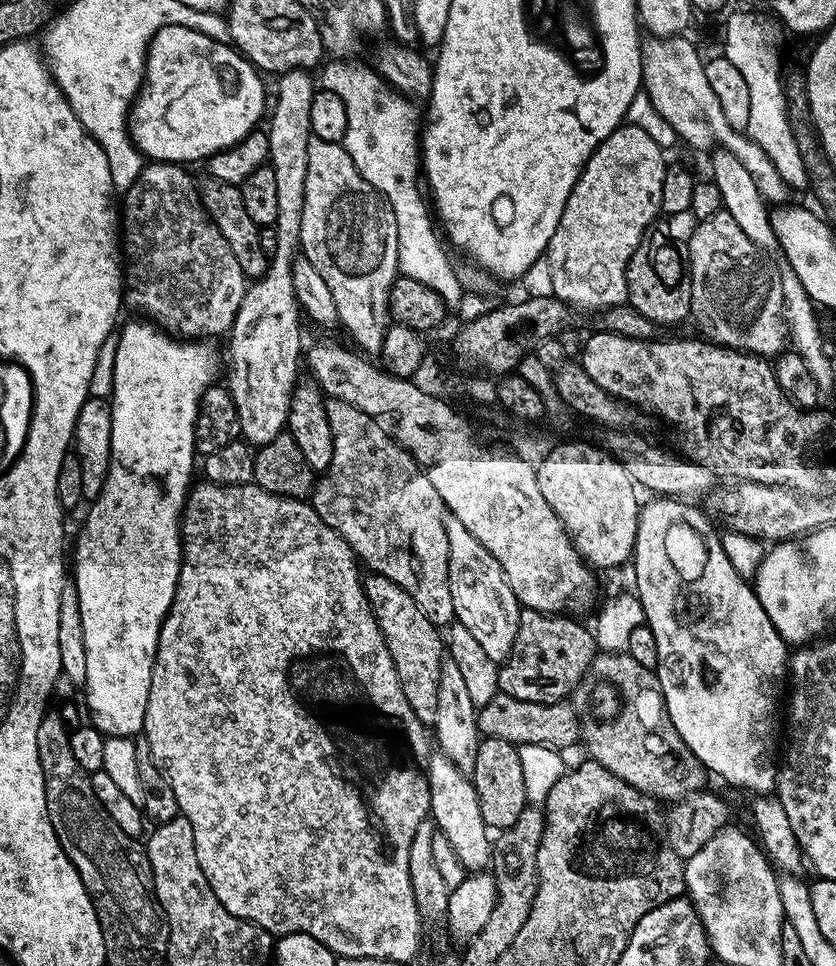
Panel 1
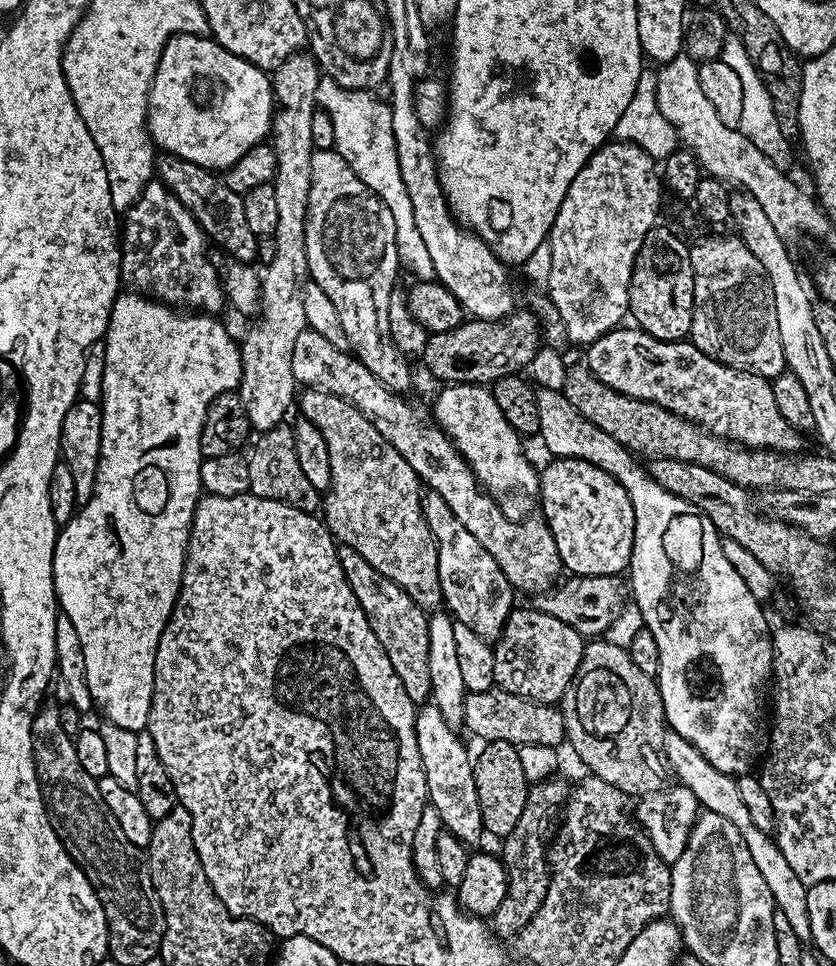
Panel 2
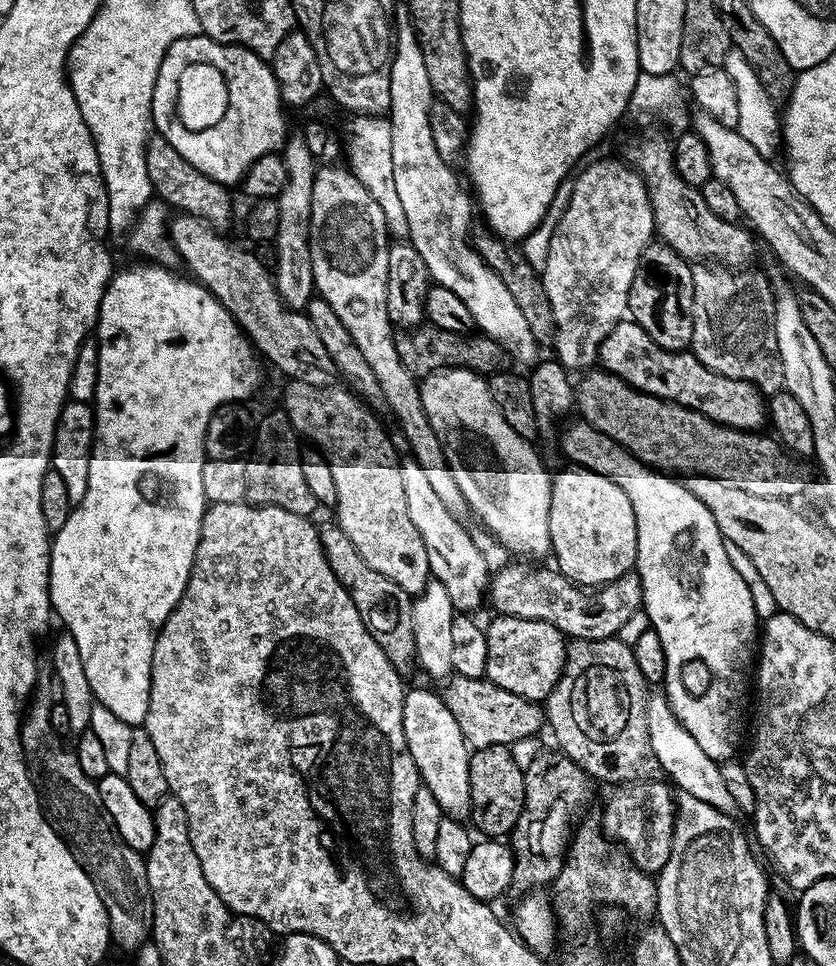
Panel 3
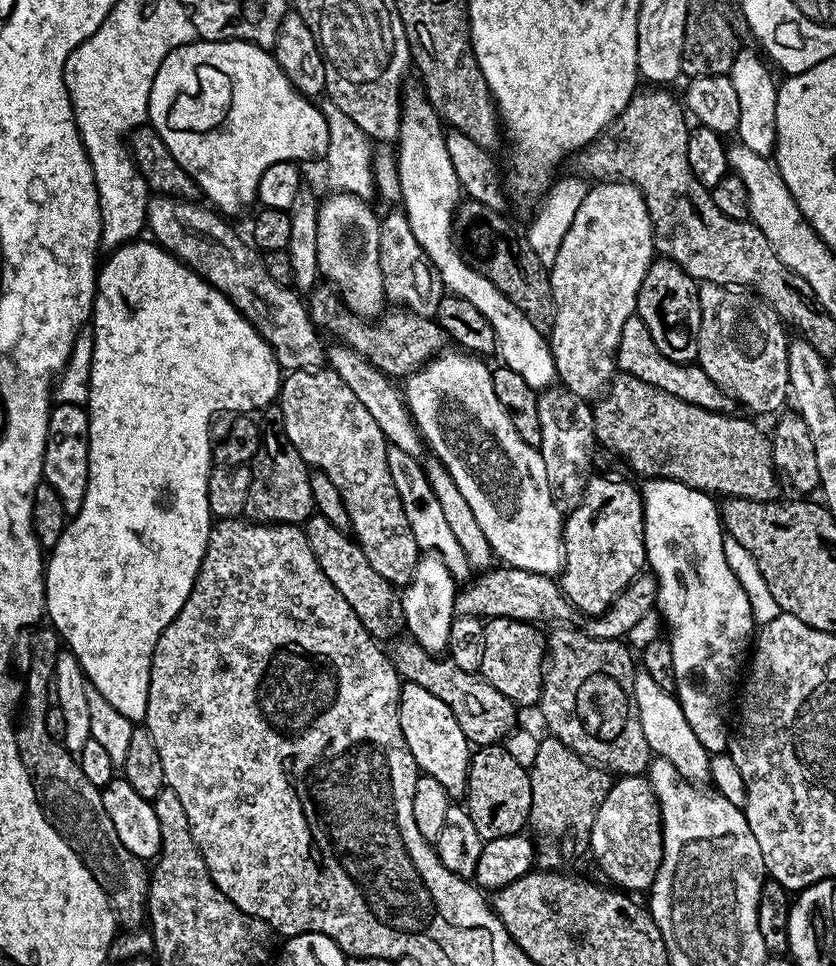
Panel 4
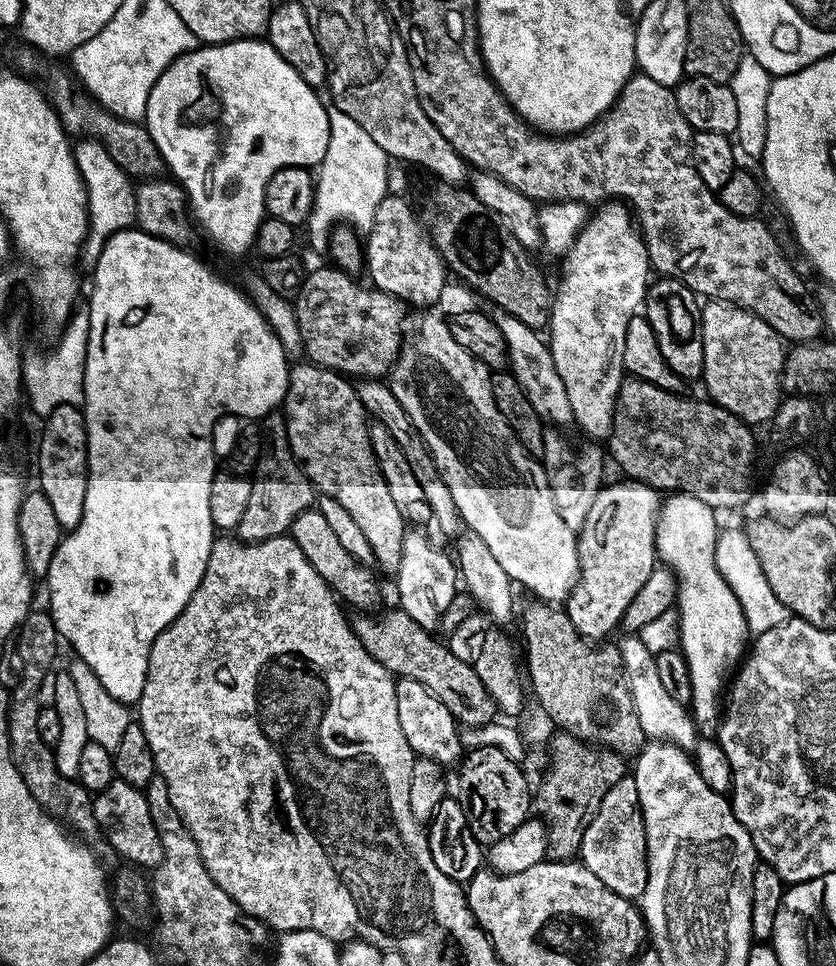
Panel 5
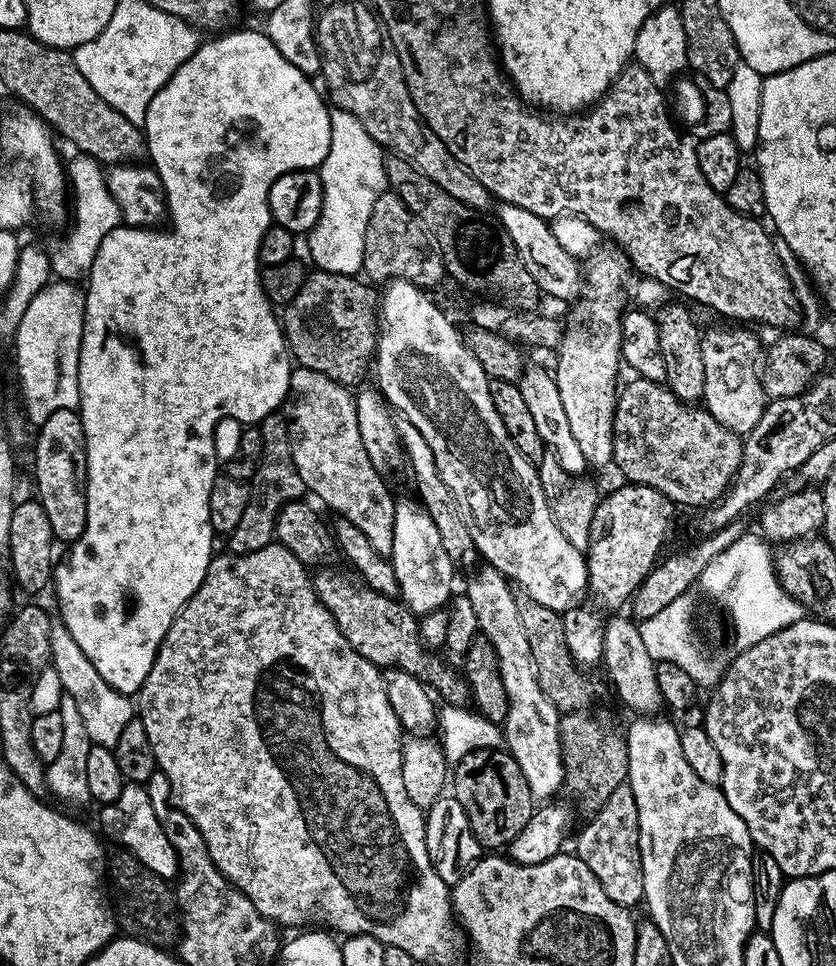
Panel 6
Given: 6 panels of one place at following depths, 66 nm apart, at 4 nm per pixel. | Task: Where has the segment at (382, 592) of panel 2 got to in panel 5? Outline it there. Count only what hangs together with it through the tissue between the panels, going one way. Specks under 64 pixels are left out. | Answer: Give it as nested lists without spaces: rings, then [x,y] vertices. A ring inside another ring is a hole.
[[[313,506],[298,514],[292,522],[290,535],[294,542],[298,542],[298,550],[306,554],[314,570],[322,574],[322,578],[345,605],[353,604],[354,607],[360,608],[356,610],[376,610],[381,607],[380,584],[372,573],[373,569],[369,565],[358,562],[354,554],[350,554],[341,546],[332,527],[326,523],[326,518],[322,518],[319,507]]]

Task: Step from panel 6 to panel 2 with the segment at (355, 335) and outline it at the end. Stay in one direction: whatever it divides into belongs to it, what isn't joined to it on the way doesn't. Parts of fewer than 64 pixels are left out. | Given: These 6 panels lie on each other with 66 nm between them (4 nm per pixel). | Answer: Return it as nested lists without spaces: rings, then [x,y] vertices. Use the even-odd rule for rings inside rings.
[[[513,310],[501,320],[468,318],[454,330],[431,333],[422,361],[438,379],[444,380],[440,382],[490,386],[498,378],[523,373],[541,346],[542,324],[536,313]]]

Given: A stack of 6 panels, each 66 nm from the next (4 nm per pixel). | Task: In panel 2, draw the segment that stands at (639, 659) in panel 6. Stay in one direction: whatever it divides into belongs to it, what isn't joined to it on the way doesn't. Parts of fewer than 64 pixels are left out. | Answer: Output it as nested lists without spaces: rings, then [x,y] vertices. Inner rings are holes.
[[[665,735],[664,755],[675,779],[690,789],[699,807],[726,818],[726,822],[731,822],[737,828],[738,834],[742,834],[746,842],[746,850],[750,850],[750,858],[754,858],[754,866],[762,870],[762,878],[766,878],[766,886],[770,886],[770,894],[772,901],[776,903],[776,910],[786,914],[790,927],[794,929],[794,934],[798,934],[801,942],[811,941],[808,888],[800,881],[798,874],[790,870],[790,862],[786,862],[775,839],[769,833],[758,830],[758,826],[754,826],[754,821],[750,819],[750,810],[746,810],[746,802],[742,802],[742,794],[738,790],[736,780],[727,776],[722,770],[710,766],[708,759],[681,736]]]

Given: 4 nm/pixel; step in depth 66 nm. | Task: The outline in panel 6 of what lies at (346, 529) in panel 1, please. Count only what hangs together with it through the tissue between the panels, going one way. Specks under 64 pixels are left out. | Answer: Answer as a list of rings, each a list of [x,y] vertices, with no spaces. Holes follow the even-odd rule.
[[[299,366],[293,367],[288,399],[286,401],[286,419],[290,450],[294,458],[294,466],[298,466],[298,474],[302,474],[302,482],[309,493],[313,492],[328,508],[333,508],[336,516],[345,516],[366,539],[374,545],[378,554],[391,557],[394,546],[394,514],[396,500],[388,493],[384,485],[385,477],[370,462],[370,455],[362,444],[361,431],[358,430],[358,410],[355,395],[345,385],[334,378],[326,378],[326,374],[318,374],[318,370],[310,370]]]

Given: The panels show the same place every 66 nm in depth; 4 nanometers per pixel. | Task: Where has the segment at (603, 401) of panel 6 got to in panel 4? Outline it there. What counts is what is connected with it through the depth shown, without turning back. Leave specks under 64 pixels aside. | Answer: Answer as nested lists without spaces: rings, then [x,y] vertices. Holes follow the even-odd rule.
[[[623,180],[593,183],[582,198],[582,206],[578,206],[578,214],[574,214],[574,222],[570,222],[570,230],[566,230],[566,238],[562,238],[562,246],[558,246],[558,254],[550,265],[553,306],[556,309],[550,343],[556,375],[563,387],[584,401],[599,397],[617,371],[620,331],[636,311],[638,290],[653,259],[652,223],[642,194],[633,184]]]

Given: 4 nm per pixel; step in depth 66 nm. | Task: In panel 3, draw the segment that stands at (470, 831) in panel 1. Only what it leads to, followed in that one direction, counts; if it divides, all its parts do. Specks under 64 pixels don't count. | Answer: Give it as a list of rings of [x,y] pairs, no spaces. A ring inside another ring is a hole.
[[[416,688],[404,693],[404,729],[406,746],[414,758],[414,766],[420,772],[423,787],[438,798],[440,809],[450,820],[467,821],[472,815],[470,798],[470,745],[465,740],[454,714],[446,706],[443,695],[431,692],[428,688]]]

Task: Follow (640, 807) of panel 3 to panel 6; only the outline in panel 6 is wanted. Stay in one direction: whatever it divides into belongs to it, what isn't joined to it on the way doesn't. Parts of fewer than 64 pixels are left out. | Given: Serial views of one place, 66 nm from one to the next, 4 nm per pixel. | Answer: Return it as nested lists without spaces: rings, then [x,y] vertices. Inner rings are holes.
[[[627,782],[614,790],[589,820],[592,821],[581,830],[576,840],[575,855],[590,866],[602,890],[606,890],[606,898],[629,910],[635,909],[635,904],[639,905],[644,899],[644,879],[638,850],[638,806]]]

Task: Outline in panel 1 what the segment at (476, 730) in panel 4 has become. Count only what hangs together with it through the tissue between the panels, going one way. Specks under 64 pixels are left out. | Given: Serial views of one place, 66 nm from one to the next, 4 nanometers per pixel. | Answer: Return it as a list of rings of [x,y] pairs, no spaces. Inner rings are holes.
[[[498,694],[490,698],[490,702],[479,705],[476,721],[480,727],[481,737],[502,738],[517,746],[541,744],[547,748],[565,750],[564,748],[570,747],[575,740],[577,743],[581,739],[580,717],[567,699],[555,700],[553,704],[539,704]]]

